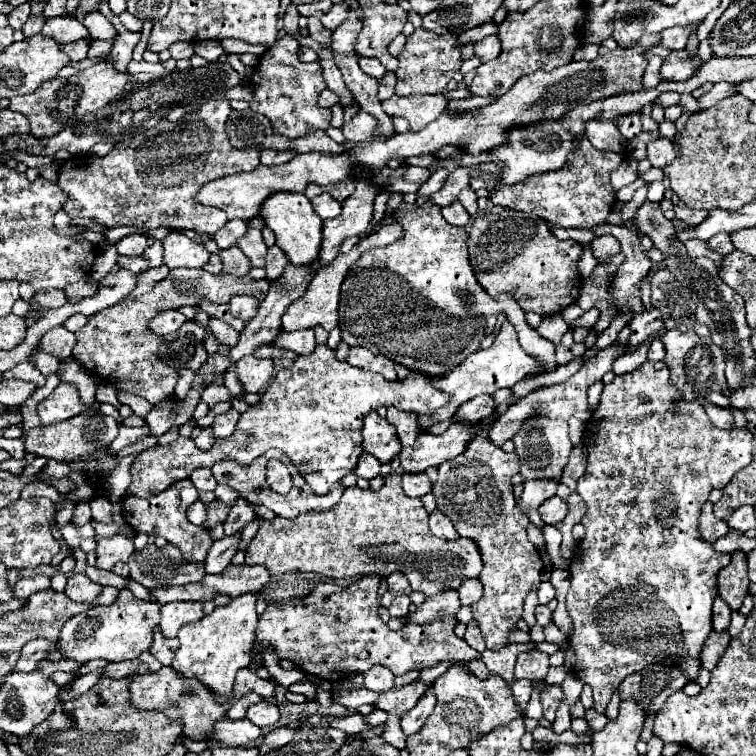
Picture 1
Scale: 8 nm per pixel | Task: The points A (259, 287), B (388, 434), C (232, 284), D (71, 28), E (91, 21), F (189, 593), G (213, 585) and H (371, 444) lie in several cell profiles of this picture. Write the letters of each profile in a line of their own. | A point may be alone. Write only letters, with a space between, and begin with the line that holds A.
A C
B H
D
E
F G

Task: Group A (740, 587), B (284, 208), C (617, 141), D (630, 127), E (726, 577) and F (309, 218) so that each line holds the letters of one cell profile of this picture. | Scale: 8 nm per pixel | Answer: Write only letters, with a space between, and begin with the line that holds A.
A E
B F
C
D

